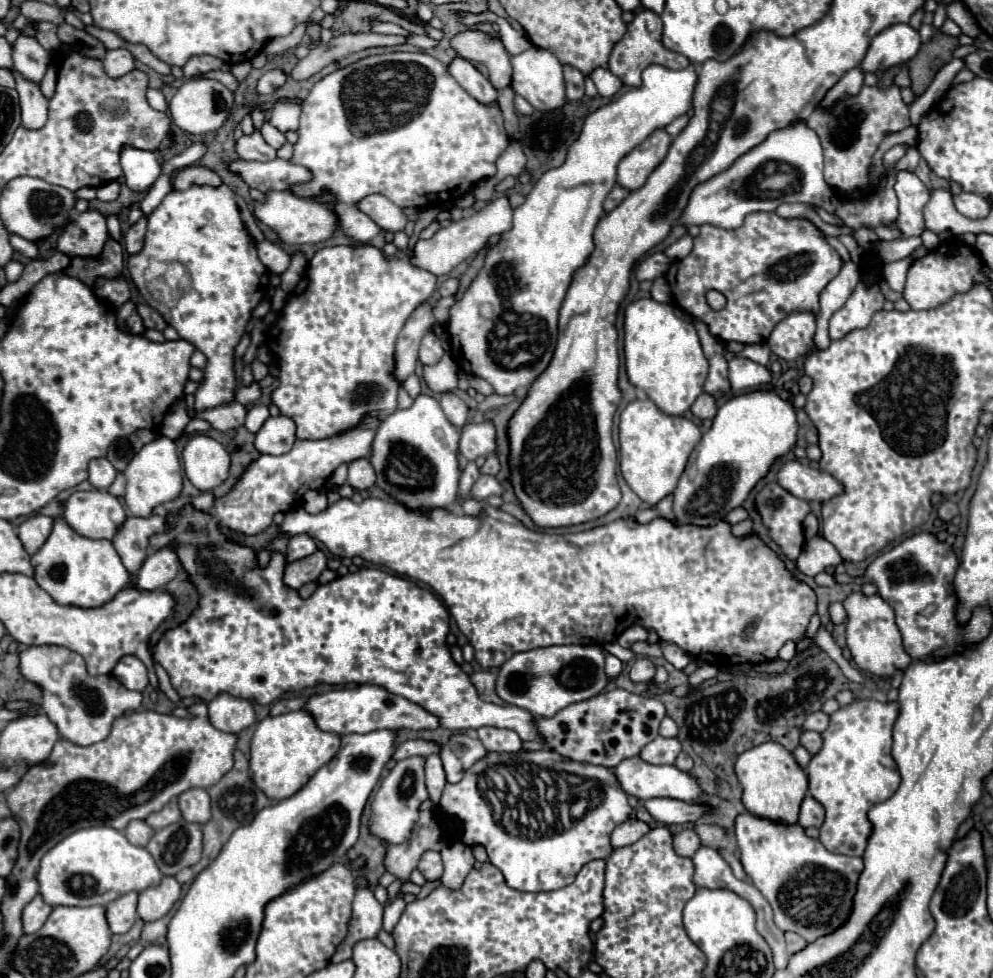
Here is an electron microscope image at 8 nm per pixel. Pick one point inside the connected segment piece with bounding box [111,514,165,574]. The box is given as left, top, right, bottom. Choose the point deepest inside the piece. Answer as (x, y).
(132, 539)

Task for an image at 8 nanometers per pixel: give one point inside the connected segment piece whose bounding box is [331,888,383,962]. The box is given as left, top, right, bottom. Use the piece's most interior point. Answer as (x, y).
(367, 913)

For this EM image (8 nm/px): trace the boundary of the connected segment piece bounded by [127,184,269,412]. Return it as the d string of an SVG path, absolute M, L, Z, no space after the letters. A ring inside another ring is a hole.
M225 184L221 188L191 186L183 192L171 190L151 212L145 246L139 254L129 256L127 266L145 302L155 308L183 340L191 342L207 356L203 380L195 392L195 410L203 412L233 402L235 346L245 334L245 326L269 286L269 270L261 264L255 242L241 222L235 192ZM149 258L161 262L177 260L191 272L191 290L171 310L153 302L149 292L143 290L143 270Z

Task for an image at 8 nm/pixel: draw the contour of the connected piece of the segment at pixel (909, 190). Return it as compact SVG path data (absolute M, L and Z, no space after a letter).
M899 172L895 192L899 196L899 218L897 226L907 236L919 236L925 228L923 224L923 208L929 202L929 190L925 184L911 172Z

